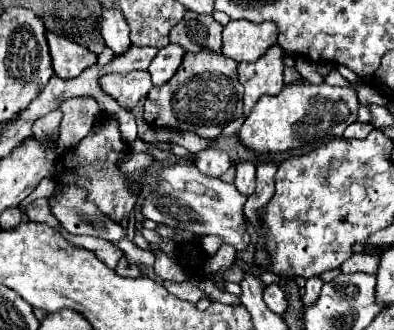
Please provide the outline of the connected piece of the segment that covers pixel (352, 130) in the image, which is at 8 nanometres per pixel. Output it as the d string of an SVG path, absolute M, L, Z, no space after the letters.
M352 122L346 130L344 130L344 138L366 138L370 134L372 126L370 124L362 124L362 122Z

